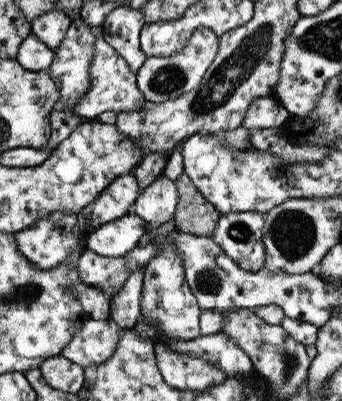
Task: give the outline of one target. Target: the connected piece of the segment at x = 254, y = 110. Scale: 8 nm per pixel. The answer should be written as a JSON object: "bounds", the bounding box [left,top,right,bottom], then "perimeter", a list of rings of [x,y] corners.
{"bounds":[242,97,291,129],"perimeter":[[[257,97],[251,101],[247,109],[245,121],[242,123],[246,128],[266,129],[284,128],[291,114],[277,98]]]}

